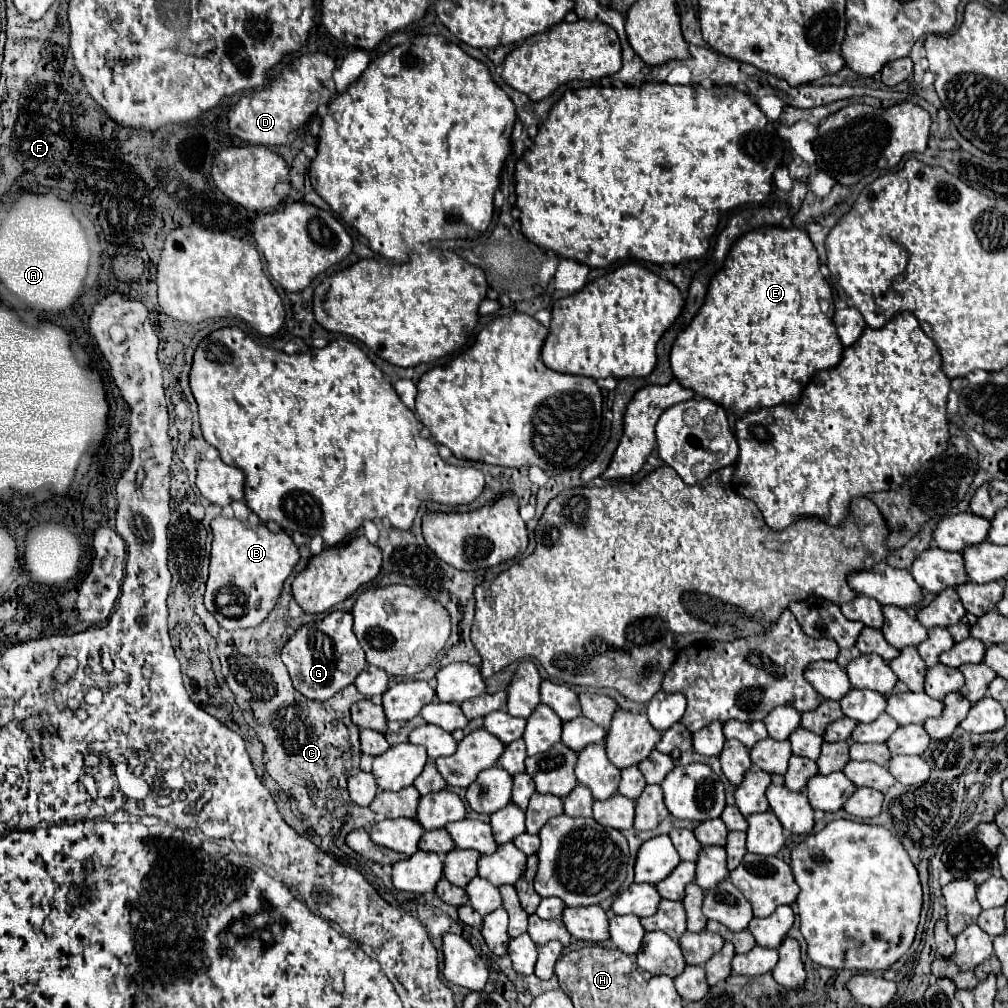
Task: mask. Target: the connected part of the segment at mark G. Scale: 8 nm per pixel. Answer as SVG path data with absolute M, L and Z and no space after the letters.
M343 611L329 613L313 629L303 625L299 631L295 631L295 635L281 649L281 659L287 665L297 691L317 701L327 701L337 691L353 685L355 677L367 665L365 653L353 633L353 617L351 613Z

